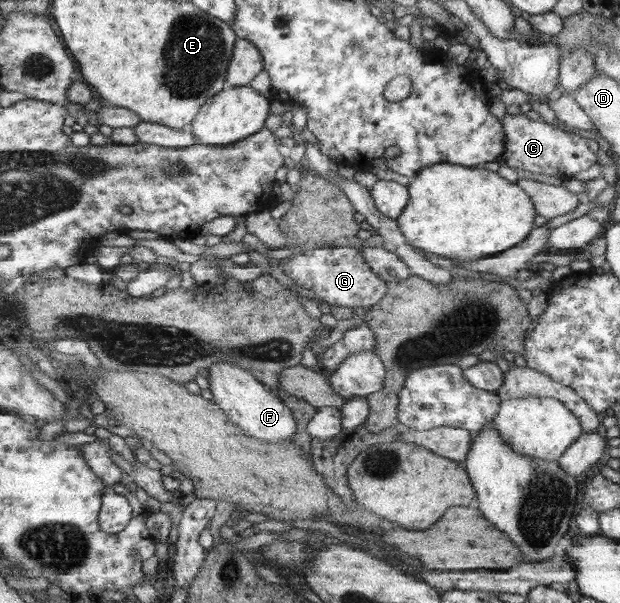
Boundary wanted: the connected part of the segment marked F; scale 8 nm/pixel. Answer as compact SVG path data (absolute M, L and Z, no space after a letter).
M219 363L209 370L209 376L209 389L213 392L214 401L225 410L234 424L238 424L250 436L270 444L293 440L298 432L298 421L293 410L248 370L243 370L239 365Z

